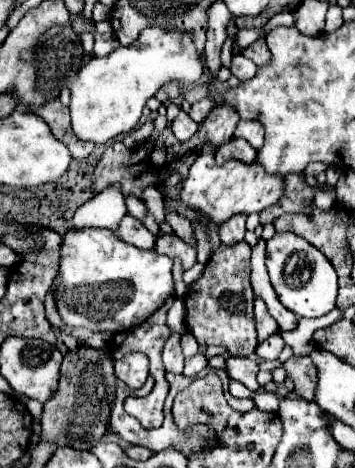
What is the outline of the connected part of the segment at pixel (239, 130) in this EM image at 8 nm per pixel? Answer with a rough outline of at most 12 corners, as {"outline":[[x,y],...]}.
{"outline":[[242,119],[234,137],[260,149],[264,127],[260,121]]}

